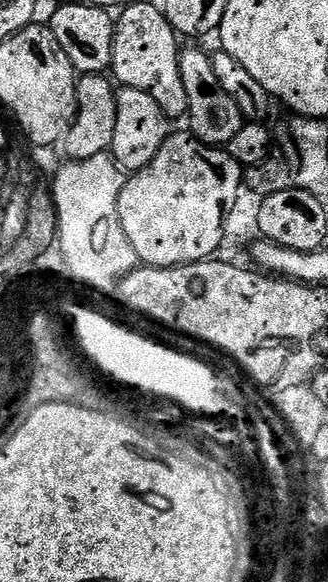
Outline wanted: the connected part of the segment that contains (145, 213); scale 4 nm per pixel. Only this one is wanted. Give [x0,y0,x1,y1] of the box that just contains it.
[119,132,245,269]

